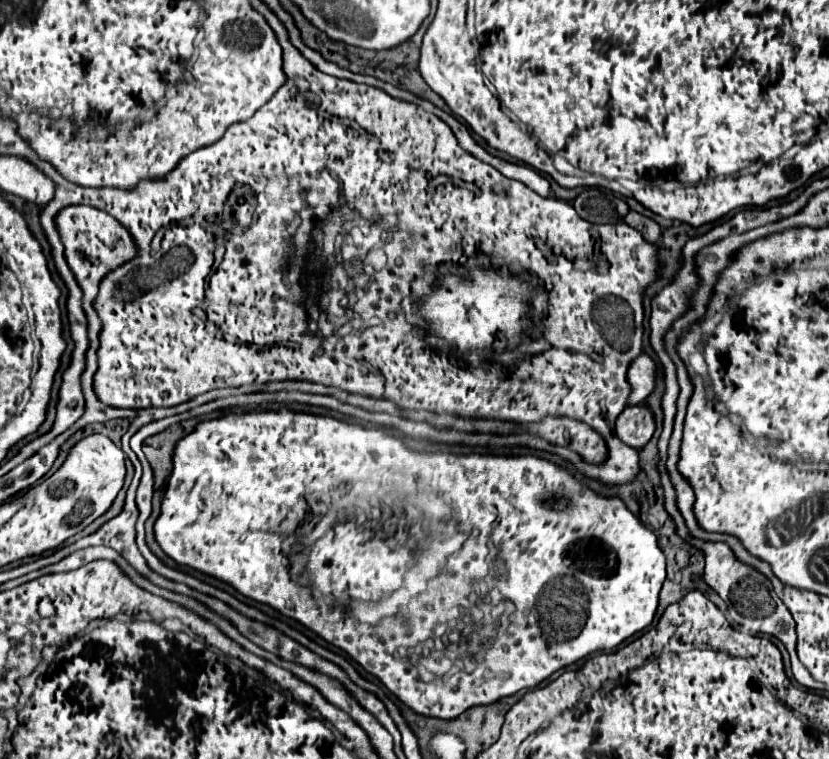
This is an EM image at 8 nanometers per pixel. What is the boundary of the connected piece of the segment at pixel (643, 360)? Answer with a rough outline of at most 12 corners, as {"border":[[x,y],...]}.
{"border":[[647,354],[631,362],[631,406],[643,404],[657,384],[657,364]]}

